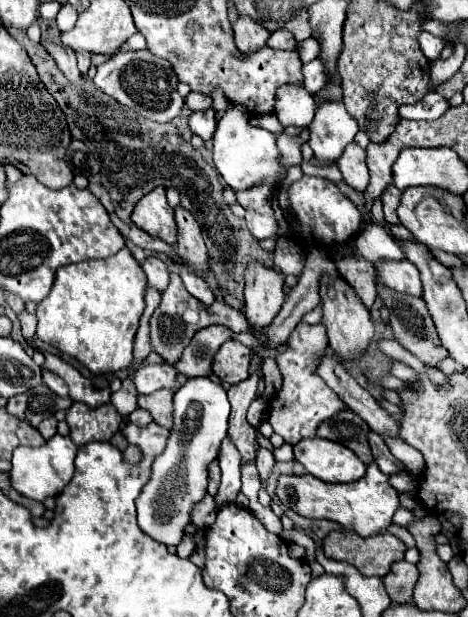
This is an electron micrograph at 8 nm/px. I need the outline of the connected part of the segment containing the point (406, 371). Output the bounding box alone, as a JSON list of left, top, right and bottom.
[391,362,417,382]

